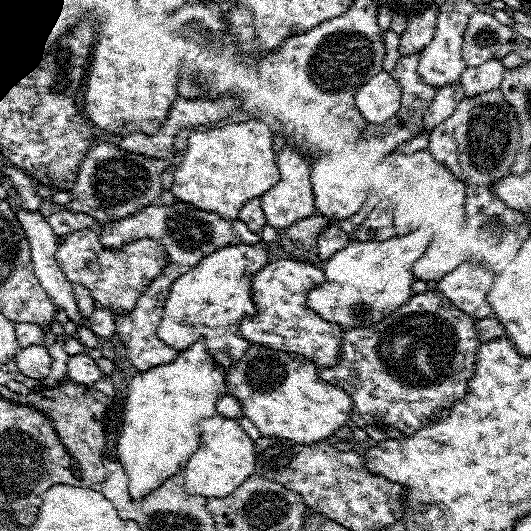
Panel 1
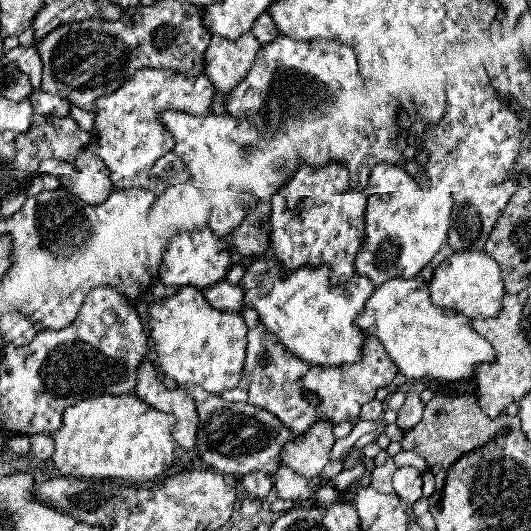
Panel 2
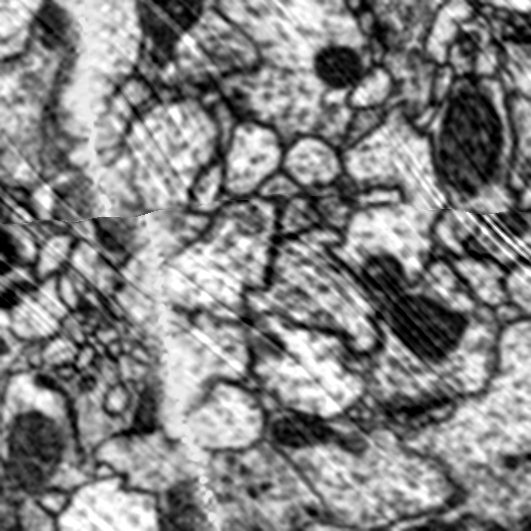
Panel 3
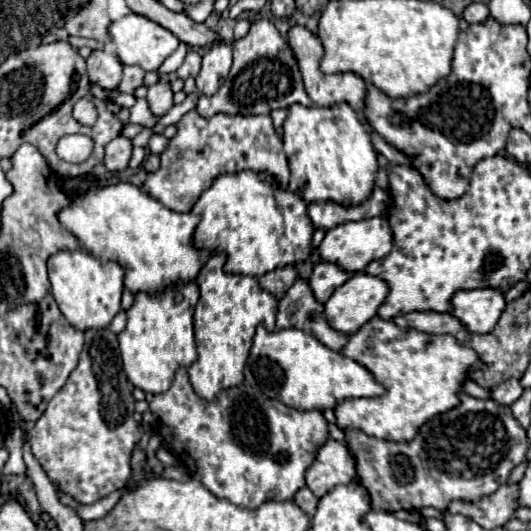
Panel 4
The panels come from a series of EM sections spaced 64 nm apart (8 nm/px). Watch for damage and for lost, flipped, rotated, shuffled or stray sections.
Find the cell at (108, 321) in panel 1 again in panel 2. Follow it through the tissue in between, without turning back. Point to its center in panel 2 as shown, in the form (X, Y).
(371, 410)

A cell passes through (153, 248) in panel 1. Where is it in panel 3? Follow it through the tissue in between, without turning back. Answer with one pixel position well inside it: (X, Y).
(87, 259)

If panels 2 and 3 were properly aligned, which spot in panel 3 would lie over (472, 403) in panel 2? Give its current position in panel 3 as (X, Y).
(119, 432)

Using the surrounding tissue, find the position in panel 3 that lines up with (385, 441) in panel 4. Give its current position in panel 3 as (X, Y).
(482, 220)

